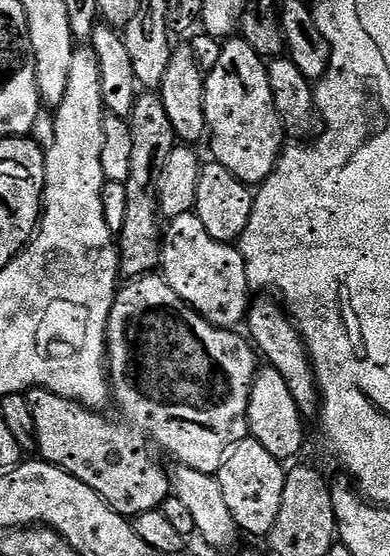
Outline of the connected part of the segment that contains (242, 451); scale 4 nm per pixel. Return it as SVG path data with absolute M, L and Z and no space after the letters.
M250 438L237 440L228 446L221 458L217 479L221 486L221 495L225 497L225 506L233 514L233 522L240 533L266 537L277 520L277 510L281 508L281 490L285 490L284 461L277 459L261 442Z

